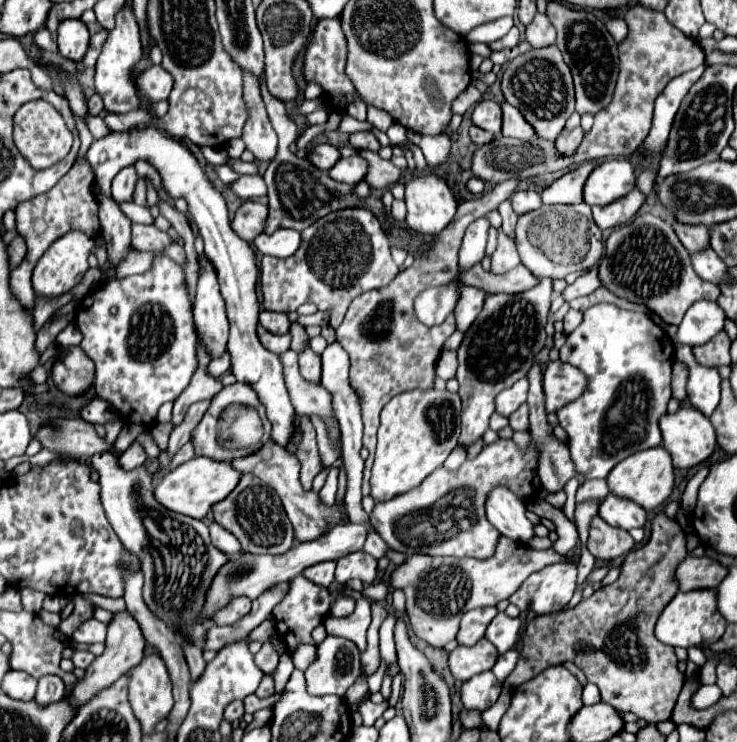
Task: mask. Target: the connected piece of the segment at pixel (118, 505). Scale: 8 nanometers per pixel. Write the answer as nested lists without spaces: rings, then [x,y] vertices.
[[[111,452],[93,456],[91,466],[99,472],[101,502],[109,524],[119,540],[123,540],[123,546],[141,560],[141,572],[145,576],[145,604],[171,628],[193,622],[203,608],[205,592],[213,576],[229,560],[223,552],[211,546],[207,524],[191,520],[191,516],[167,512],[167,508],[163,508],[163,504],[153,496],[151,472],[145,466],[139,466],[137,472],[127,472],[121,468],[119,456]]]

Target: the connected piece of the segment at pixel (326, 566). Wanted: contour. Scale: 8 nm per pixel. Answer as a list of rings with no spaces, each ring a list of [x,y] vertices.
[[[323,562],[323,564],[315,564],[311,568],[303,570],[303,576],[323,588],[327,588],[333,582],[333,572],[335,572],[335,562]]]

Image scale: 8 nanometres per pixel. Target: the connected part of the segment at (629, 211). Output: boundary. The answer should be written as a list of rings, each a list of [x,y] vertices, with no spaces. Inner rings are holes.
[[[633,188],[627,196],[607,204],[607,206],[593,206],[593,220],[601,230],[609,230],[609,228],[617,228],[625,222],[629,222],[637,210],[641,208],[641,204],[645,202],[643,194]]]

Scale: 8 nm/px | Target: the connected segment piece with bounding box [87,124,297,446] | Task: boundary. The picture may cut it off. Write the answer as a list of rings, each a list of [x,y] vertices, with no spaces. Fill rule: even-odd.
[[[145,124],[141,128],[127,130],[127,132],[113,132],[101,140],[95,140],[87,150],[87,160],[95,168],[99,194],[103,194],[103,196],[111,196],[111,180],[121,168],[135,164],[135,160],[145,160],[159,170],[163,188],[169,198],[173,198],[173,200],[179,196],[187,198],[189,218],[197,224],[199,236],[205,240],[205,256],[213,262],[213,266],[217,270],[221,294],[227,302],[227,318],[231,324],[227,350],[231,352],[231,370],[233,370],[237,382],[245,382],[251,388],[255,388],[259,400],[267,408],[267,418],[273,424],[271,438],[277,444],[285,446],[293,438],[297,414],[291,408],[291,400],[287,396],[279,356],[265,350],[257,338],[255,326],[257,326],[257,316],[259,316],[259,302],[257,302],[257,294],[255,294],[255,288],[257,288],[255,254],[253,254],[249,242],[241,240],[231,230],[227,206],[225,206],[221,192],[217,192],[213,188],[213,184],[207,180],[207,176],[203,174],[203,168],[197,162],[197,158],[193,156],[193,152],[183,148],[179,142],[173,142],[165,130],[161,130],[153,124]]]

